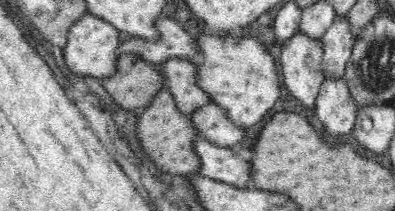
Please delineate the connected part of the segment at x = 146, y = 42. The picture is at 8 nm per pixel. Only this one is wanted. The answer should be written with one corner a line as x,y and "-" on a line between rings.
161,16
158,17
158,19
154,19
154,26
156,26
156,30
158,30
158,37
156,37
156,39
120,35
120,44
118,45
117,51
124,54
134,54
151,64
164,63
164,61
172,58
189,59
198,53
198,48
196,48
196,44
194,44
196,36
190,34
190,32
175,19

